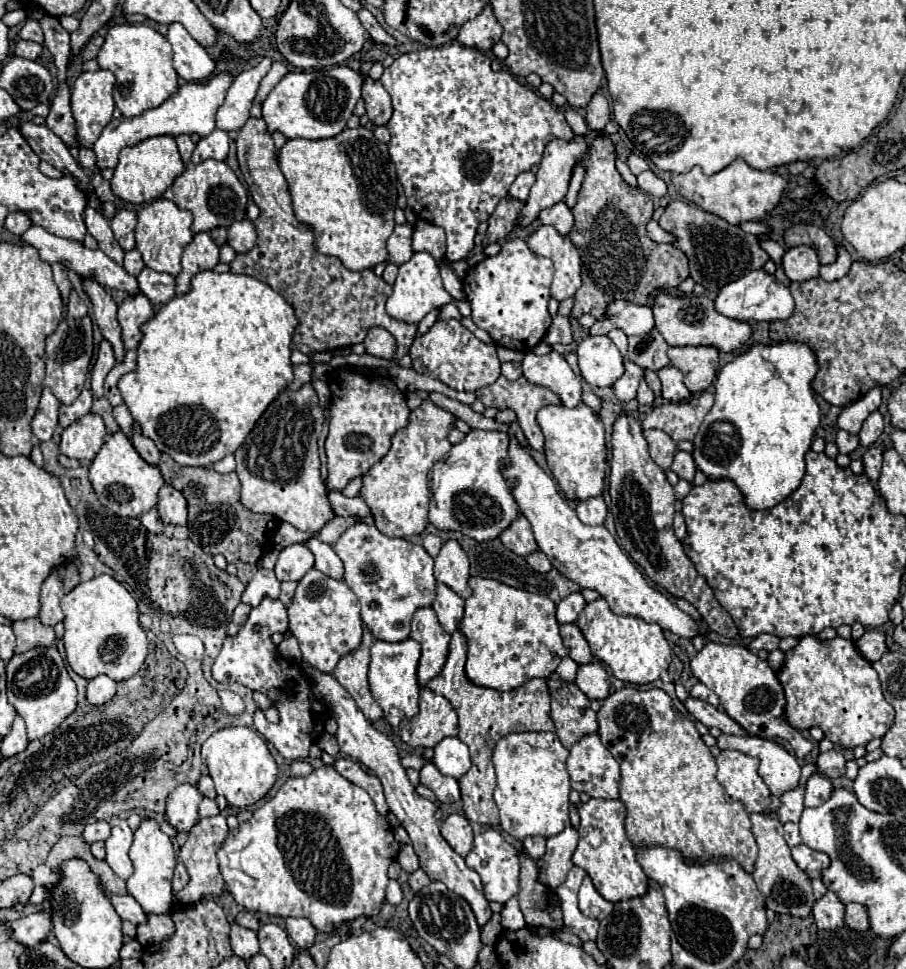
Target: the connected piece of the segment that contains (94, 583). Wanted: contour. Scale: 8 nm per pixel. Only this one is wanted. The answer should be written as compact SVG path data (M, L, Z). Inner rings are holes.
M99 575L79 583L61 599L61 607L65 613L63 643L67 663L77 675L85 679L107 675L113 681L125 681L141 669L149 653L149 641L139 625L137 601L119 581L109 575Z

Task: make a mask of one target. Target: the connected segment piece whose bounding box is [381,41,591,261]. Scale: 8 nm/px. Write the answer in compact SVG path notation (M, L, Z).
M453 41L449 45L441 45L441 47L425 47L425 49L419 49L419 51L411 51L411 53L405 53L401 57L397 57L393 61L391 67L385 69L383 77L381 77L381 83L385 83L385 91L391 95L393 99L393 117L389 121L389 131L391 131L391 143L389 143L389 155L391 155L391 161L395 163L397 167L397 177L405 189L405 195L407 195L407 203L413 207L413 211L429 221L429 223L435 223L439 227L445 229L445 235L447 235L447 255L449 255L449 261L461 261L469 255L469 251L473 249L473 239L475 239L475 233L477 233L477 227L481 221L487 221L489 215L493 213L493 209L497 207L497 203L507 195L511 183L515 181L515 177L523 171L529 171L533 165L539 165L541 163L541 157L543 157L543 149L545 145L551 141L551 139L571 139L573 132L577 135L583 135L586 137L591 131L588 128L585 119L577 112L569 107L565 115L563 115L563 109L555 107L551 101L547 101L543 95L539 95L535 89L523 85L517 81L517 77L513 77L507 69L503 71L493 71L491 69L491 61L485 53L481 51L475 51L475 49L469 49L469 47L463 47L461 43Z

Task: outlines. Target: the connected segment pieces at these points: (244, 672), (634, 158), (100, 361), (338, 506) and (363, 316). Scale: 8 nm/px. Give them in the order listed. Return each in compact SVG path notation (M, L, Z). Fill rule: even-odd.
M263 599L261 605L257 605L255 609L251 609L249 613L249 619L247 623L239 629L239 633L235 637L227 637L225 643L223 643L223 649L219 653L219 657L215 659L213 663L213 677L219 681L219 683L241 683L253 691L261 691L267 695L267 699L273 701L273 707L279 711L279 723L273 725L273 723L267 723L263 721L265 715L263 711L257 711L255 713L255 729L269 741L273 743L273 747L285 757L285 759L307 759L307 753L309 753L309 747L311 743L317 741L317 735L323 733L325 729L325 719L329 715L327 711L327 705L321 703L313 691L311 691L311 681L309 677L303 675L301 667L297 663L291 663L287 659L283 659L277 651L277 645L271 641L271 635L273 633L285 633L287 631L287 609L281 605L279 599ZM251 625L261 625L261 631L253 631Z
M629 155L629 163L627 165L629 165L629 169L631 169L633 175L639 175L639 173L643 173L643 171L649 169L647 161L643 157L639 157L639 155Z
M103 339L101 347L99 347L99 353L97 353L97 361L95 361L95 367L91 371L91 391L93 391L93 397L95 399L101 399L103 397L103 381L107 377L107 373L115 367L115 357L113 357L113 349L111 345Z
M331 491L329 493L329 501L331 501L331 507L337 515L341 517L373 517L371 515L371 509L367 507L367 503L361 499L361 497L345 497L341 495L339 491Z
M249 119L235 139L237 143L237 161L241 173L249 185L255 205L261 209L261 215L255 219L257 243L247 253L237 253L231 261L231 273L251 275L277 293L295 309L299 327L295 329L291 347L305 355L319 351L333 351L361 343L371 327L385 327L397 342L397 351L392 361L398 361L409 353L409 347L417 335L417 325L391 319L385 311L385 301L389 299L393 287L377 277L371 269L353 273L343 267L337 257L329 257L317 251L313 229L297 221L291 205L291 193L287 181L281 173L277 149L271 135L265 129L263 119Z

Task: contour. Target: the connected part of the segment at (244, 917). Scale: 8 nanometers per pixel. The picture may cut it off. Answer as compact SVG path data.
M241 911L235 921L237 921L239 925L251 929L251 931L257 931L257 929L259 929L259 919L257 919L253 913L249 913L249 911Z

